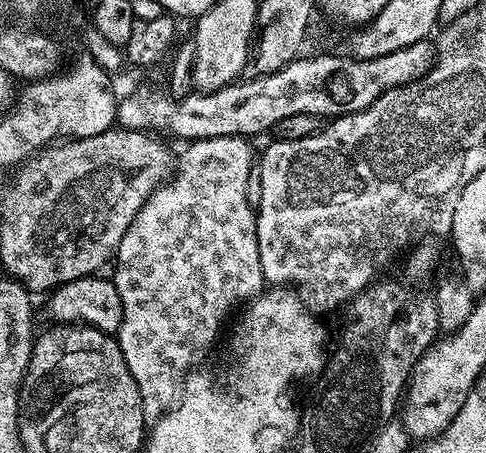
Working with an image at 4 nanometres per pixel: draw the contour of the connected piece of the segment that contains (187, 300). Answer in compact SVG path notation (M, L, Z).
M242 135L189 142L180 159L178 155L170 178L159 184L142 205L116 249L114 282L118 297L122 297L118 342L140 394L145 397L166 394L172 382L191 365L196 351L215 339L232 307L239 308L265 288L258 257L256 213L253 200L248 200L248 178L254 175L254 155L252 159L248 143Z

